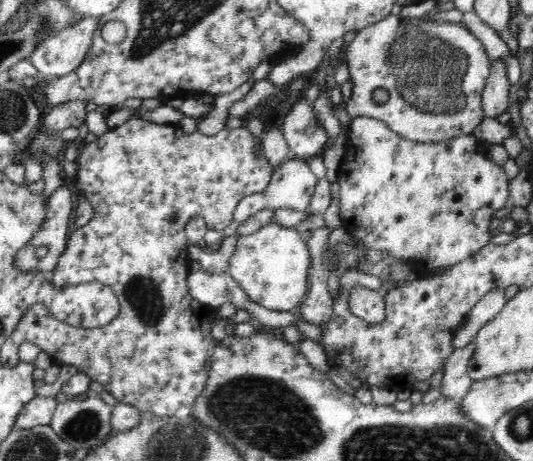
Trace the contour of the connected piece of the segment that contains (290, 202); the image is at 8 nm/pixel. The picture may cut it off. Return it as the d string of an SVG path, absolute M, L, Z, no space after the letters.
M291 156L283 159L278 166L273 167L273 172L266 190L263 193L248 194L238 202L234 208L234 218L230 220L230 226L222 230L224 237L234 234L239 224L247 218L260 213L264 209L306 209L313 197L317 183L316 175L312 173L310 165L303 162L299 157Z

